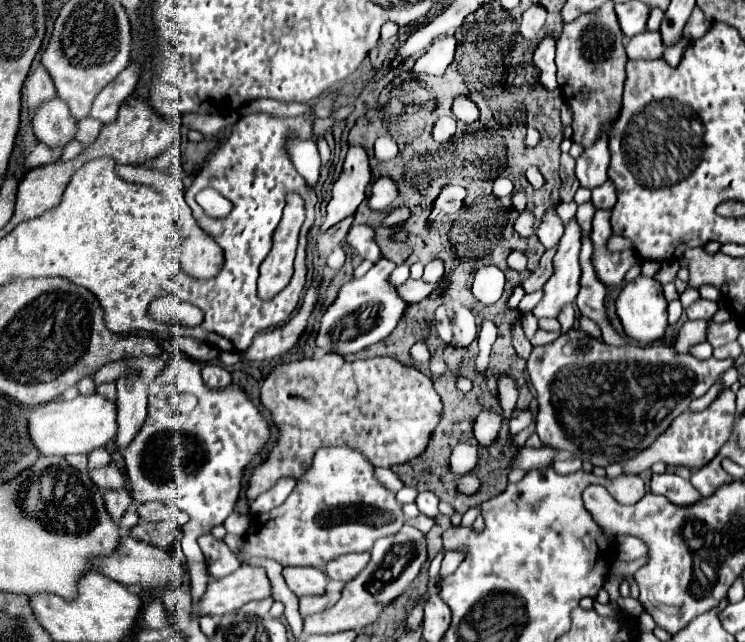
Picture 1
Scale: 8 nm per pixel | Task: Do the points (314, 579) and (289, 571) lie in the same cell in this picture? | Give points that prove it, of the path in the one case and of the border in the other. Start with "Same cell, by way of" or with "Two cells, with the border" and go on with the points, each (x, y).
Same cell, by way of (312, 577)

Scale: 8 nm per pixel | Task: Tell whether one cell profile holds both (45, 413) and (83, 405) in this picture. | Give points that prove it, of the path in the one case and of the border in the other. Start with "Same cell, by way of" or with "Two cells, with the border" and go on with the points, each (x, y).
Same cell, by way of (64, 416)

